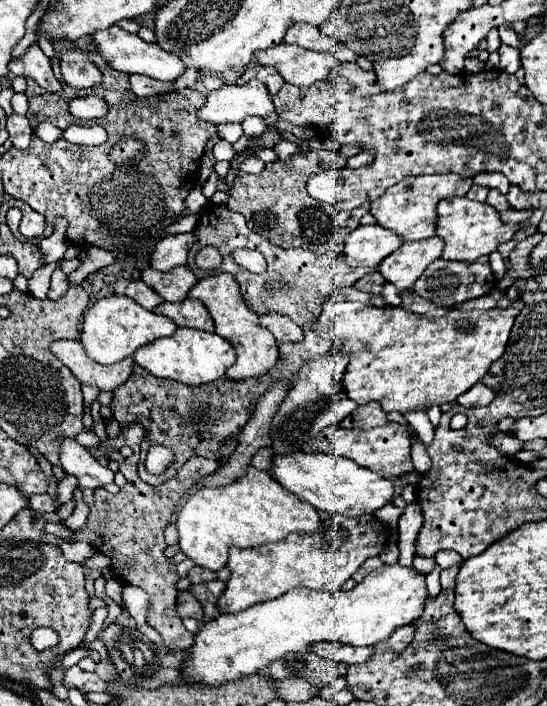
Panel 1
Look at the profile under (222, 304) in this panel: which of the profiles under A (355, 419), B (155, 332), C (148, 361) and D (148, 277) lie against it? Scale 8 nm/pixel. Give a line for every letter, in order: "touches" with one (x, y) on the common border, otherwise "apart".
A: apart
B: apart
C: touches (233, 348)
D: touches (191, 288)

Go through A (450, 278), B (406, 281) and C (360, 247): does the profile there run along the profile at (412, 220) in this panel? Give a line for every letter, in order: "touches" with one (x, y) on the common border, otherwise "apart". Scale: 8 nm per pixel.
A: apart
B: touches (418, 240)
C: touches (391, 231)

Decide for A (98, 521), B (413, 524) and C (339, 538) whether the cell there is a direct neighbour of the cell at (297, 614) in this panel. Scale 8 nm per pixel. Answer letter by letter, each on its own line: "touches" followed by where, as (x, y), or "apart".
A: touches (192, 644)
B: touches (404, 565)
C: touches (283, 594)

